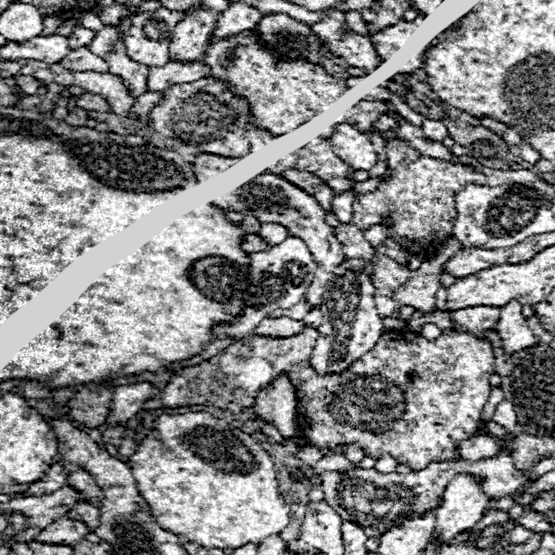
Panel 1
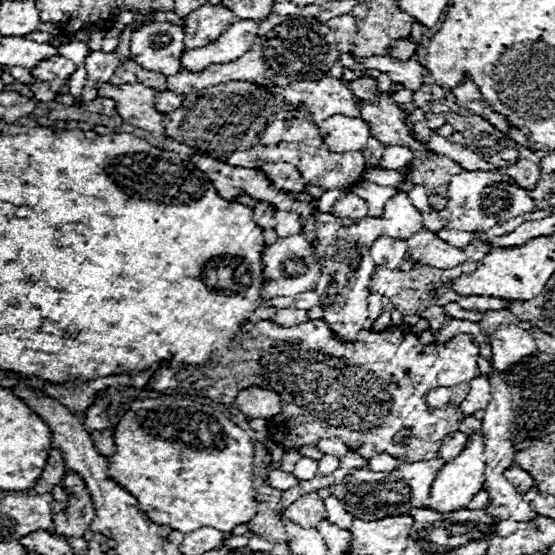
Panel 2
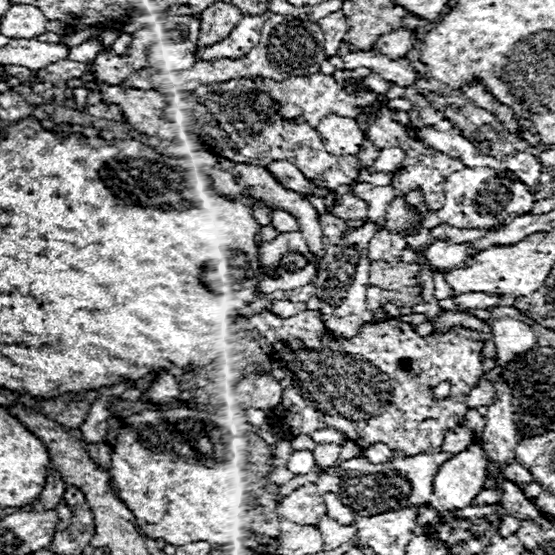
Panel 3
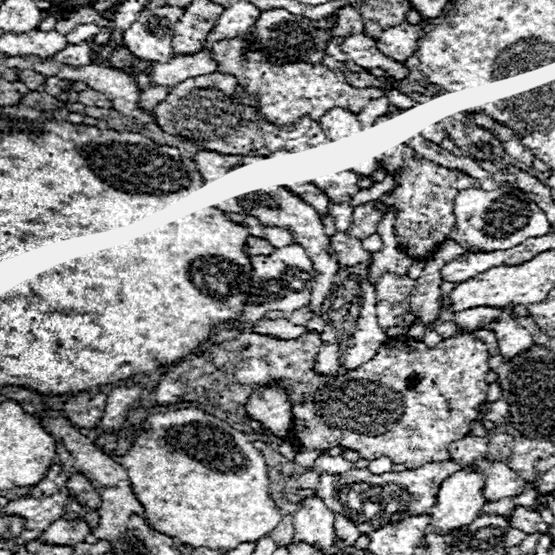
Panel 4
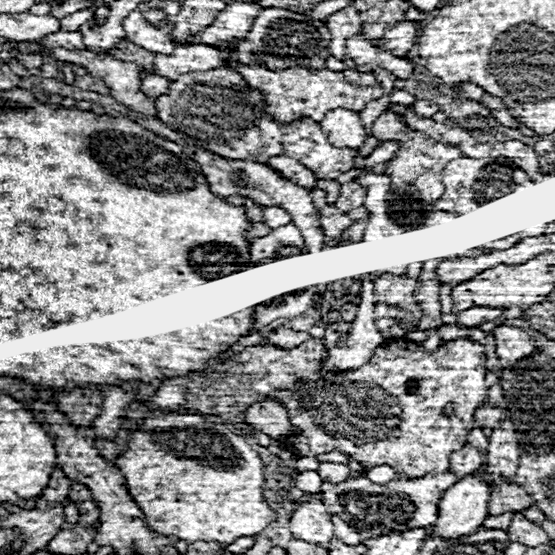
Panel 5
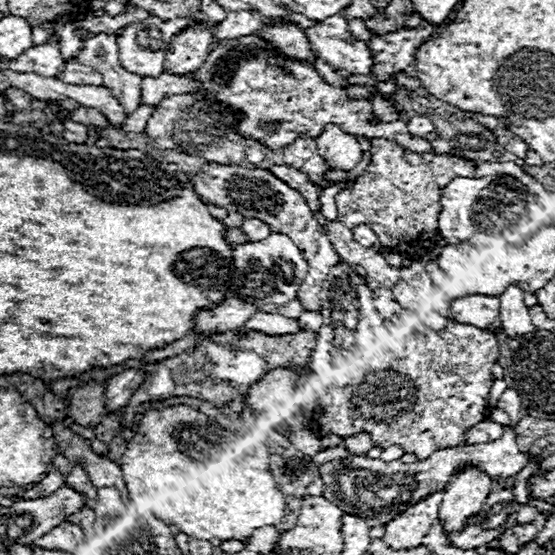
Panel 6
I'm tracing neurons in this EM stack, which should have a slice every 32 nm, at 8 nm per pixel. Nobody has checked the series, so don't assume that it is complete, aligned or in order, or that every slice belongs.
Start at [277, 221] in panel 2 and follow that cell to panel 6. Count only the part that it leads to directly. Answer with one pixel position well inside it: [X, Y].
[254, 230]

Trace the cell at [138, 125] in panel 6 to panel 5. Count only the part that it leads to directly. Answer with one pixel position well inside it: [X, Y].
[153, 86]

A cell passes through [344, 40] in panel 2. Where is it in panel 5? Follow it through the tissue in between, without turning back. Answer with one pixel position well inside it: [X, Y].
[346, 24]

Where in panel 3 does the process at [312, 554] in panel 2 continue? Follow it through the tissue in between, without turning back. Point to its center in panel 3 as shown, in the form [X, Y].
[296, 542]

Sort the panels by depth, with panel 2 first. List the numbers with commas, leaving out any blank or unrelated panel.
2, 3, 5, 4, 1, 6

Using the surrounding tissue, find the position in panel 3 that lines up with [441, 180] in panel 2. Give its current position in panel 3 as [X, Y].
[439, 177]

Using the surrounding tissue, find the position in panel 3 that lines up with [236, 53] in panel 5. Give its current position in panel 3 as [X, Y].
[247, 63]

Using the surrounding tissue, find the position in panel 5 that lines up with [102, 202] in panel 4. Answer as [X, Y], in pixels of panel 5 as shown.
[99, 190]

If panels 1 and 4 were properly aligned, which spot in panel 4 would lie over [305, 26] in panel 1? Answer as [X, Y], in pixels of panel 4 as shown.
[305, 22]

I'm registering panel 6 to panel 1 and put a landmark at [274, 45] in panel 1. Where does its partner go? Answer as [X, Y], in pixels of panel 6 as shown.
[272, 52]

